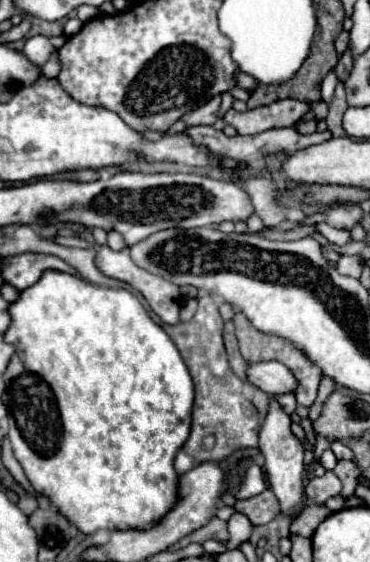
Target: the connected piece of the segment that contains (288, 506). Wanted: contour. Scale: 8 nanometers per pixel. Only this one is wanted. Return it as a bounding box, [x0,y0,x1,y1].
[260,396,304,514]

